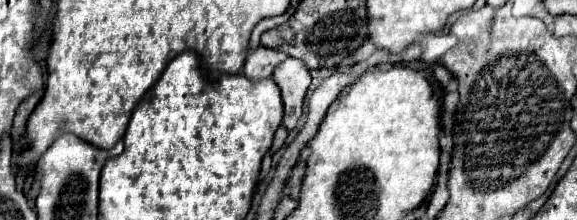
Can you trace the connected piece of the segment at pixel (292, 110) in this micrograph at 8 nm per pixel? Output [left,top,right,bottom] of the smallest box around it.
[272,56,310,130]

